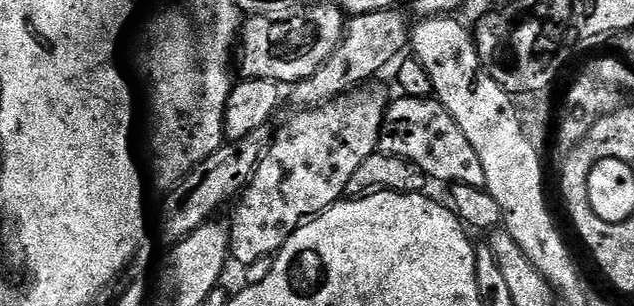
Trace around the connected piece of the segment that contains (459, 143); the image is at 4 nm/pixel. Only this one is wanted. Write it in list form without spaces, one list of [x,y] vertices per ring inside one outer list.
[[[399,97],[399,100],[388,106],[387,113],[383,118],[383,132],[379,135],[379,151],[384,155],[396,155],[413,165],[417,165],[427,174],[428,180],[441,181],[448,179],[448,184],[473,185],[485,188],[485,168],[481,166],[481,160],[477,158],[477,152],[473,145],[469,145],[465,133],[461,133],[461,125],[453,121],[449,109],[441,105],[434,97],[413,99]]]

